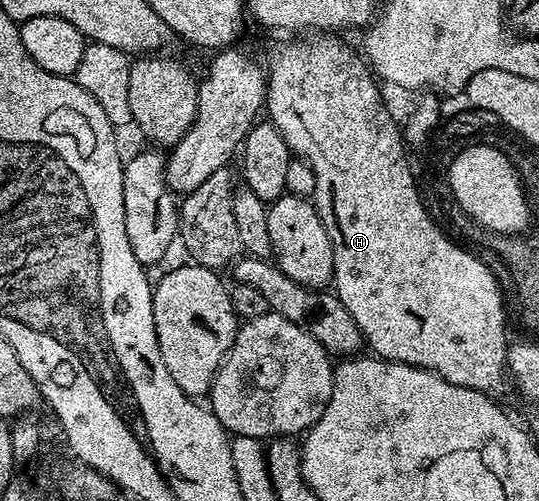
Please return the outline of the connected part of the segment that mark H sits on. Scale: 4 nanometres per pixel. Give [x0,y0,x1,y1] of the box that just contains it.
[266,32,510,396]

